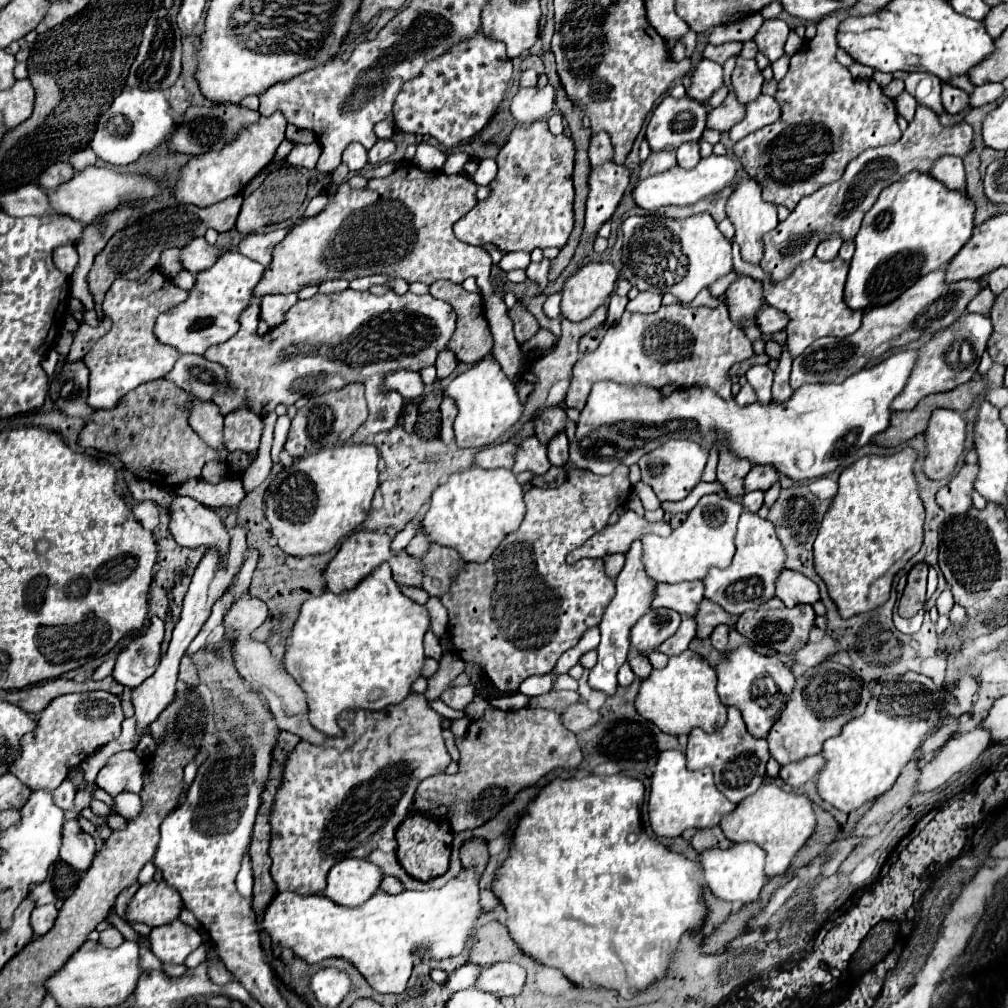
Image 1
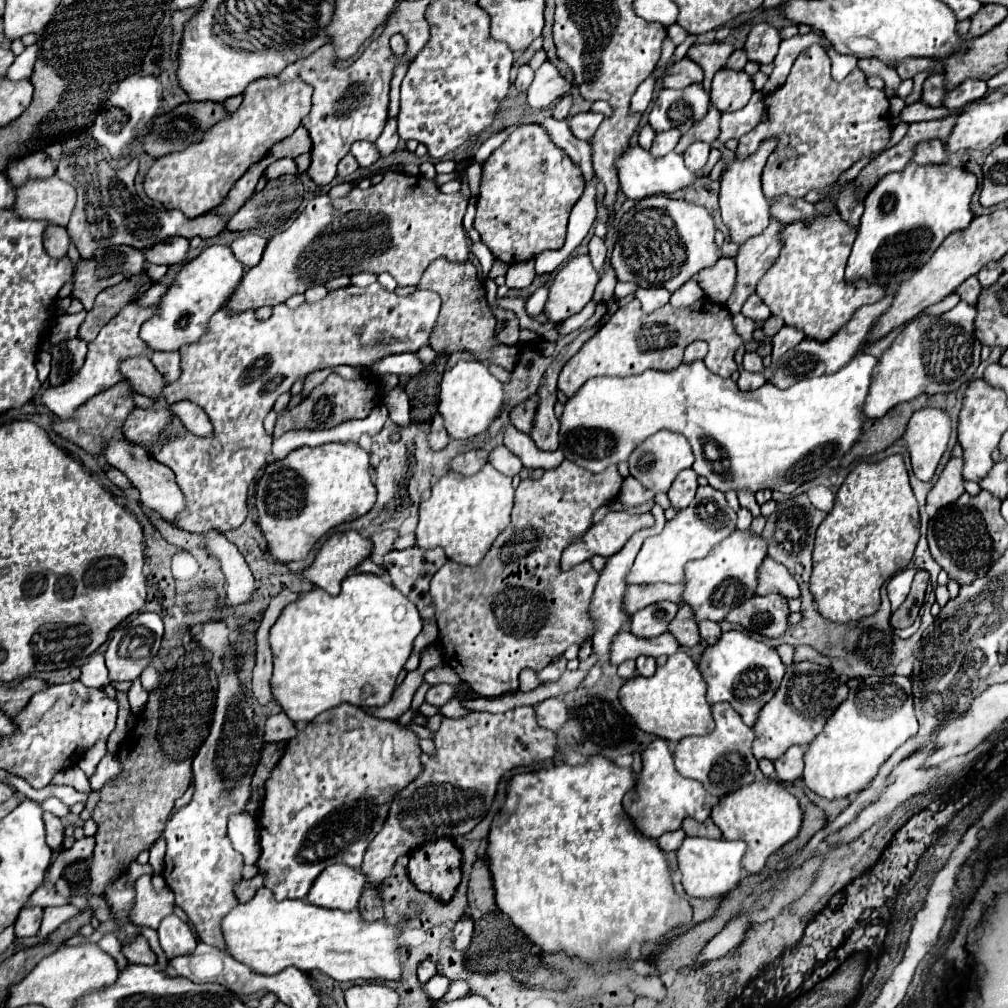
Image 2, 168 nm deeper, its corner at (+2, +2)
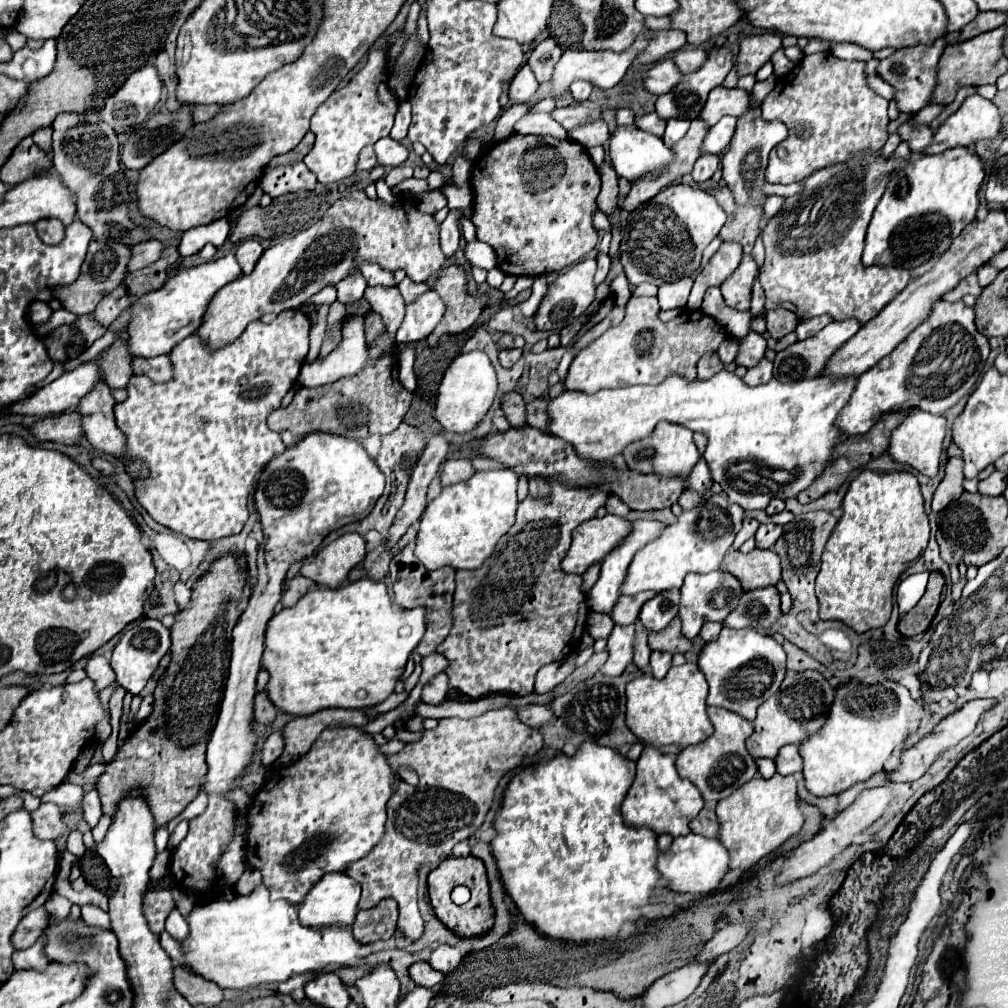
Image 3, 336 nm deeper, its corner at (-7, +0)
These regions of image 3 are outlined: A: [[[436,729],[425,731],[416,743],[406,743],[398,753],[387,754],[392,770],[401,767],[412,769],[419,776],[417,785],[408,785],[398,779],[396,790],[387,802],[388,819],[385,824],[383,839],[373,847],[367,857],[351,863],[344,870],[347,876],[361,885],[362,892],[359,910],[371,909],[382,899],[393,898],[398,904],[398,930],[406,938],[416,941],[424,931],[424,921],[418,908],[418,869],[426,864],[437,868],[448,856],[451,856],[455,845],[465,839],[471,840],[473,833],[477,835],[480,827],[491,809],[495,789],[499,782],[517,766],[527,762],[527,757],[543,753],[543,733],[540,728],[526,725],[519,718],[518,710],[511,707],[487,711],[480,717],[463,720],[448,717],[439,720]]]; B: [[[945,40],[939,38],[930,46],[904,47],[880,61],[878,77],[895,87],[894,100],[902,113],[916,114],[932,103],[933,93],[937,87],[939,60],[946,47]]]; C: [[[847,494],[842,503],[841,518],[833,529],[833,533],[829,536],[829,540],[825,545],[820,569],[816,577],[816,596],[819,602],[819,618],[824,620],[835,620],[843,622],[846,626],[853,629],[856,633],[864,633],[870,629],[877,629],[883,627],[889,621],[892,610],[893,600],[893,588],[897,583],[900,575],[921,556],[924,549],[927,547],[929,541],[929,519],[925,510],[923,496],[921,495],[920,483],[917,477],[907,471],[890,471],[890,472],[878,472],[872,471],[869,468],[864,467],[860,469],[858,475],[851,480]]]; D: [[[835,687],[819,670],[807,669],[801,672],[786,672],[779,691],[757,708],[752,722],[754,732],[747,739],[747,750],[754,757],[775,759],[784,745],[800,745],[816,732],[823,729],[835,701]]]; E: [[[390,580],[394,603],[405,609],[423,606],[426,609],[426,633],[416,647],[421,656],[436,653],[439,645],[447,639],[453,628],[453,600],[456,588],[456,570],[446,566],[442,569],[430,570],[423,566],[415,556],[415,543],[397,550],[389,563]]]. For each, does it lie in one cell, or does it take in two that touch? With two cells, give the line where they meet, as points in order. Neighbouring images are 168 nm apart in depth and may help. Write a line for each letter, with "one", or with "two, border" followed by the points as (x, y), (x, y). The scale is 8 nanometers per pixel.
A: one
B: one
C: one
D: one
E: one

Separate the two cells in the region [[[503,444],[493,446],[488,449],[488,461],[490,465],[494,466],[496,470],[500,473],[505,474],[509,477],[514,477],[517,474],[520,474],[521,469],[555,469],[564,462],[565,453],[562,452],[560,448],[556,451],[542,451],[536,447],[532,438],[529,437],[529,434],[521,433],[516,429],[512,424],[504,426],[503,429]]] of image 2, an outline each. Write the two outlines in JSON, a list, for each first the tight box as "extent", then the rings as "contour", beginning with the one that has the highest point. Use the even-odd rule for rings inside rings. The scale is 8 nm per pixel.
[{"extent":[503,424,565,469],"contour":[[[512,424],[504,426],[503,445],[508,448],[526,469],[555,469],[564,462],[565,453],[560,448],[556,451],[542,451],[536,447],[529,434],[521,433]]]},{"extent":[487,444,523,477],"contour":[[[503,444],[496,446],[496,448],[493,446],[490,447],[487,458],[487,463],[490,463],[500,473],[509,477],[520,474],[521,469],[523,469],[523,464],[520,462],[520,459]]]}]

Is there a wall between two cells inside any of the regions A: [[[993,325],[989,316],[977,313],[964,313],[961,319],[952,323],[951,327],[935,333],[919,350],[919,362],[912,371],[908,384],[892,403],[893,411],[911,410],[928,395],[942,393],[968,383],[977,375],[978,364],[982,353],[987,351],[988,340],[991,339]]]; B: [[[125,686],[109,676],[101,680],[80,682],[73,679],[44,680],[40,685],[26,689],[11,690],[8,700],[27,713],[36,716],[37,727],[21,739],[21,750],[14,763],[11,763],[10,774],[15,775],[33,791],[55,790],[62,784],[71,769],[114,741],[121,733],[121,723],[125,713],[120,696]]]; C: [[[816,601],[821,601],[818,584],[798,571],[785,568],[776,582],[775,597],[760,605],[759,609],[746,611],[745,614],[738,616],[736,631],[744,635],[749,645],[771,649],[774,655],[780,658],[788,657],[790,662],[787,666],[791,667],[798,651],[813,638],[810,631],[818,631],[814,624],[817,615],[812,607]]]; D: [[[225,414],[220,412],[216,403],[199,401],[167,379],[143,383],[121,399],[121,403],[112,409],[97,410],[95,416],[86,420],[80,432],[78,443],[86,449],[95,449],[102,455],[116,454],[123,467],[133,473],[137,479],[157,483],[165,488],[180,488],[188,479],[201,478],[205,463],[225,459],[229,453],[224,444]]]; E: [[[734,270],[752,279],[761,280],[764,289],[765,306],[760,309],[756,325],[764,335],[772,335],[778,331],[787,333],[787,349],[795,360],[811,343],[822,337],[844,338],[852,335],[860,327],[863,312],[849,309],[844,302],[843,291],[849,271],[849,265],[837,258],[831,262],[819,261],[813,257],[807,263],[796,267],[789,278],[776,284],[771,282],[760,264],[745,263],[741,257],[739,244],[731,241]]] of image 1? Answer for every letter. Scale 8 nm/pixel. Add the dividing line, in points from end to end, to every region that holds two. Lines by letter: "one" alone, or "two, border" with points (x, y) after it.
A: one
B: two, border (119, 696), (105, 690), (62, 694), (58, 695), (46, 708), (35, 715)
C: two, border (775, 596), (788, 607), (800, 603), (811, 605)
D: two, border (190, 397), (192, 407), (188, 416), (188, 422), (191, 428), (216, 452), (218, 457)
E: two, border (765, 304), (767, 303), (778, 308), (787, 316), (788, 321), (785, 330)

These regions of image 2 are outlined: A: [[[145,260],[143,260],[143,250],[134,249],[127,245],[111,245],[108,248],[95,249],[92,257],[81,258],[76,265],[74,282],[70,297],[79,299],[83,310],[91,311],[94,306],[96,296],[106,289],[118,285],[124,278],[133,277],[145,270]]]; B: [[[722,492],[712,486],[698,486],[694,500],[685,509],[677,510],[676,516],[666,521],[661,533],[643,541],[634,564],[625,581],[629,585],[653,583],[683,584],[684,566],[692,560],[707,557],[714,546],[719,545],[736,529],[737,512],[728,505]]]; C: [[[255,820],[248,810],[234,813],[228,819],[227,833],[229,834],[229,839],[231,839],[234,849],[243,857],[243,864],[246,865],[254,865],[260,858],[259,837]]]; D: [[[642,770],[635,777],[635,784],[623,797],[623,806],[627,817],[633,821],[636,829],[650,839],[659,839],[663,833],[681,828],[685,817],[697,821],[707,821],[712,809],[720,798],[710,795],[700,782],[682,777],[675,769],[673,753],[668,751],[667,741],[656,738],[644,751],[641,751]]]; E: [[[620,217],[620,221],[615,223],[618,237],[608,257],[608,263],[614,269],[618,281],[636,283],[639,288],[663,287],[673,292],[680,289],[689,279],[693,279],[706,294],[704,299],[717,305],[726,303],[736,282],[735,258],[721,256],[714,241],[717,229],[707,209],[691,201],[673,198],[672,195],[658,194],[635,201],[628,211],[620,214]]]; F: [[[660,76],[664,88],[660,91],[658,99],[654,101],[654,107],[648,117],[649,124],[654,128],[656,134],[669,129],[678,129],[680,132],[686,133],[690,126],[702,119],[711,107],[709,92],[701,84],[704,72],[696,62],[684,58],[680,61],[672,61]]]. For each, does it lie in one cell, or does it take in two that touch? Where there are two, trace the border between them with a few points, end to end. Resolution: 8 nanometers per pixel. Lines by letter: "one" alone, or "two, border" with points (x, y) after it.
A: one
B: one
C: one
D: one
E: two, border (721, 256), (709, 266), (699, 270), (693, 278)
F: two, border (700, 84), (688, 84), (678, 89), (664, 88)

